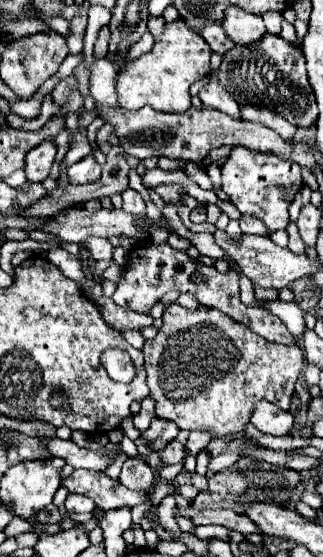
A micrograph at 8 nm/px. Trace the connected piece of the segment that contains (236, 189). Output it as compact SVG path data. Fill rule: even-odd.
M234 147L228 161L220 169L222 169L222 191L226 191L226 195L240 213L258 217L266 225L268 233L286 229L288 205L304 185L298 163L294 163L288 157L280 157L276 153L262 153L250 147Z

